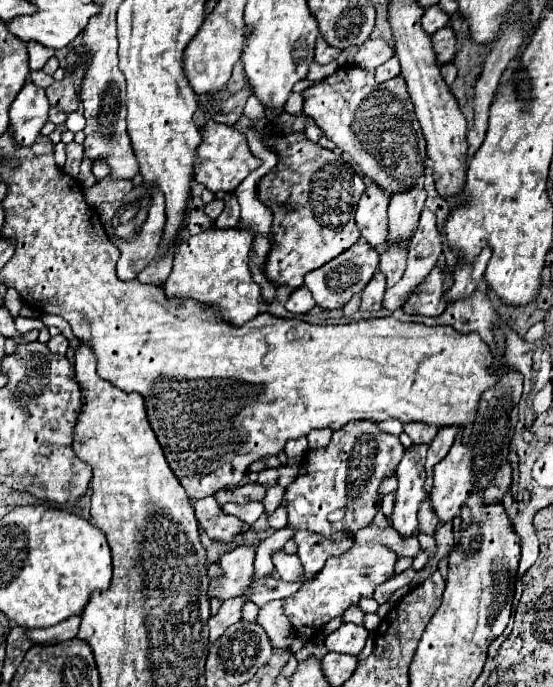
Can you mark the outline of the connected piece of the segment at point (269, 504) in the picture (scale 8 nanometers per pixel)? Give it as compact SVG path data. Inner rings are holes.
M265 485L265 497L263 497L263 505L265 505L265 513L273 513L275 507L281 505L283 499L283 487L281 485Z

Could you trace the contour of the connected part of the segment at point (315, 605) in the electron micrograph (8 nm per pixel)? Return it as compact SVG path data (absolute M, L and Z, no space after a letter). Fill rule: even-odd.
M381 543L355 545L341 557L329 557L325 569L321 569L321 573L317 573L313 581L305 581L297 593L283 599L283 613L293 623L295 633L297 635L305 633L303 637L309 639L317 629L321 629L333 617L339 617L349 605L359 603L363 597L373 597L375 587L393 577L395 561L397 555ZM361 569L367 569L367 575Z

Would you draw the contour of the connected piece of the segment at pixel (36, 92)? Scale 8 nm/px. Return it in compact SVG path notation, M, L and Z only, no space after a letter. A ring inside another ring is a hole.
M27 81L11 105L11 129L19 145L33 145L41 127L47 123L49 101L45 89Z

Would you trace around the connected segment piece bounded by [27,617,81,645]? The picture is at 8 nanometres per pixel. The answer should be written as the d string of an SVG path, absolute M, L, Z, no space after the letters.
M71 617L71 619L65 619L57 625L53 625L53 627L27 631L27 637L31 637L31 641L39 643L39 645L41 643L59 643L59 641L75 637L79 631L79 623L81 623L81 617Z

